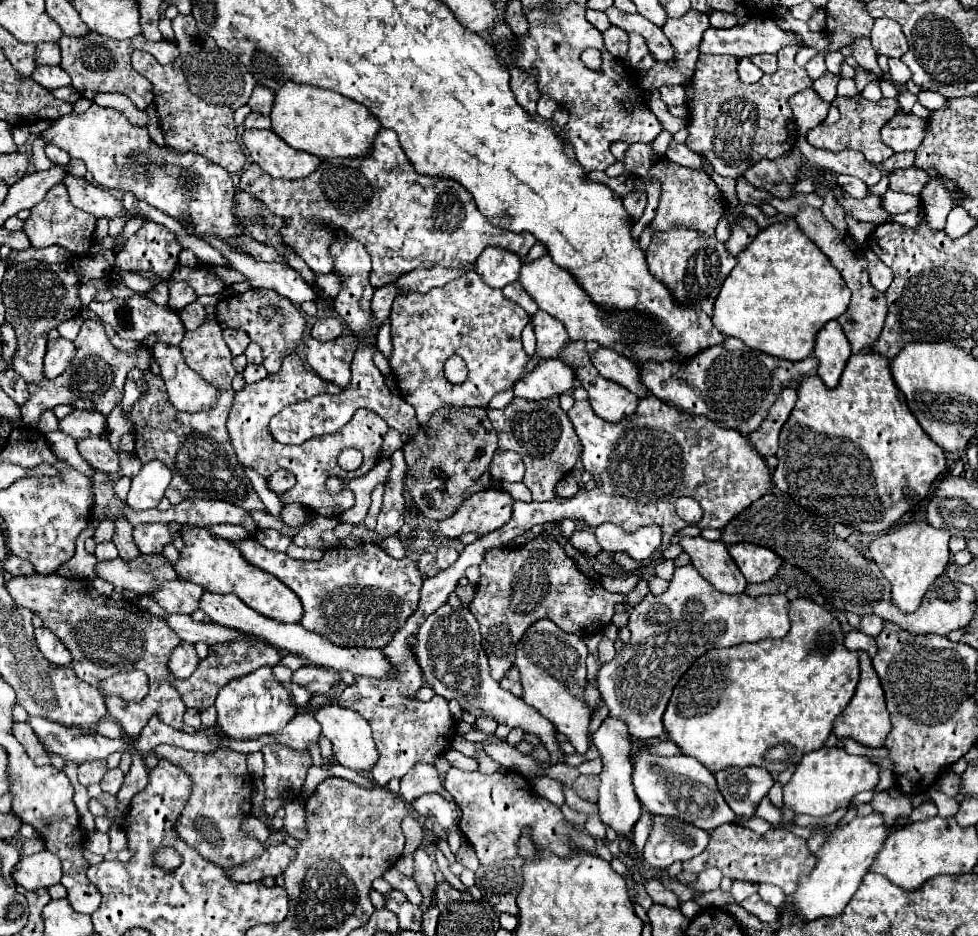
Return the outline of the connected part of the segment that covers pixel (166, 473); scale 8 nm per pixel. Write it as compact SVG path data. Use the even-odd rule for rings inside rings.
M151 461L141 467L139 475L133 477L131 491L125 503L135 511L157 507L169 481L171 481L171 471L161 461Z

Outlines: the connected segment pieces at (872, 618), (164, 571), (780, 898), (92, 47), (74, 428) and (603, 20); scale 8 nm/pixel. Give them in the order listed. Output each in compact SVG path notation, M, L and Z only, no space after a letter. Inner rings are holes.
M863 615L861 617L861 625L859 625L861 633L877 637L881 633L881 627L883 627L883 619L881 617L877 617L877 615Z
M163 553L139 555L131 561L123 561L119 557L111 561L99 561L95 565L95 573L99 579L115 587L131 589L137 595L145 595L159 587L163 581L177 577L173 563Z
M761 884L759 885L758 893L765 902L777 908L781 907L785 902L785 894L782 889L777 886Z
M93 31L85 39L61 37L59 47L61 47L61 67L69 73L73 87L83 97L93 99L95 93L123 93L141 111L153 103L155 95L153 95L153 85L131 67L131 53L135 49L143 49L143 51L149 51L153 57L163 59L163 63L173 63L173 59L179 55L177 45L171 41L165 41L165 39L159 43L153 43L153 41L145 39L143 35L137 35L127 41L117 41L117 39L97 35Z
M75 409L71 415L67 415L63 421L59 421L59 429L75 439L105 435L107 431L107 419L101 411L87 411L87 409Z
M587 9L587 21L589 21L595 29L599 29L601 33L611 27L611 23L609 23L609 19L607 19L607 15L605 15L603 11L591 11L591 9Z

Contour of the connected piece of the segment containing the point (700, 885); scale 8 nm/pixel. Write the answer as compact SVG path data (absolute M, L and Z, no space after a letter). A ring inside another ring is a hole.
M707 869L707 871L703 871L695 881L691 881L689 887L691 887L691 889L697 889L697 891L711 891L711 889L719 889L721 879L723 879L721 871L717 871L717 869Z

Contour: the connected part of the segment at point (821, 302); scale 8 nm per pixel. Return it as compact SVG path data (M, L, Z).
M789 217L759 231L759 235L747 245L747 249L737 255L737 265L733 267L717 295L713 325L723 335L739 337L745 345L757 351L789 361L801 361L811 355L817 333L825 327L825 323L837 319L847 309L849 299L851 293L839 271L829 263L819 247L807 239L797 221Z

